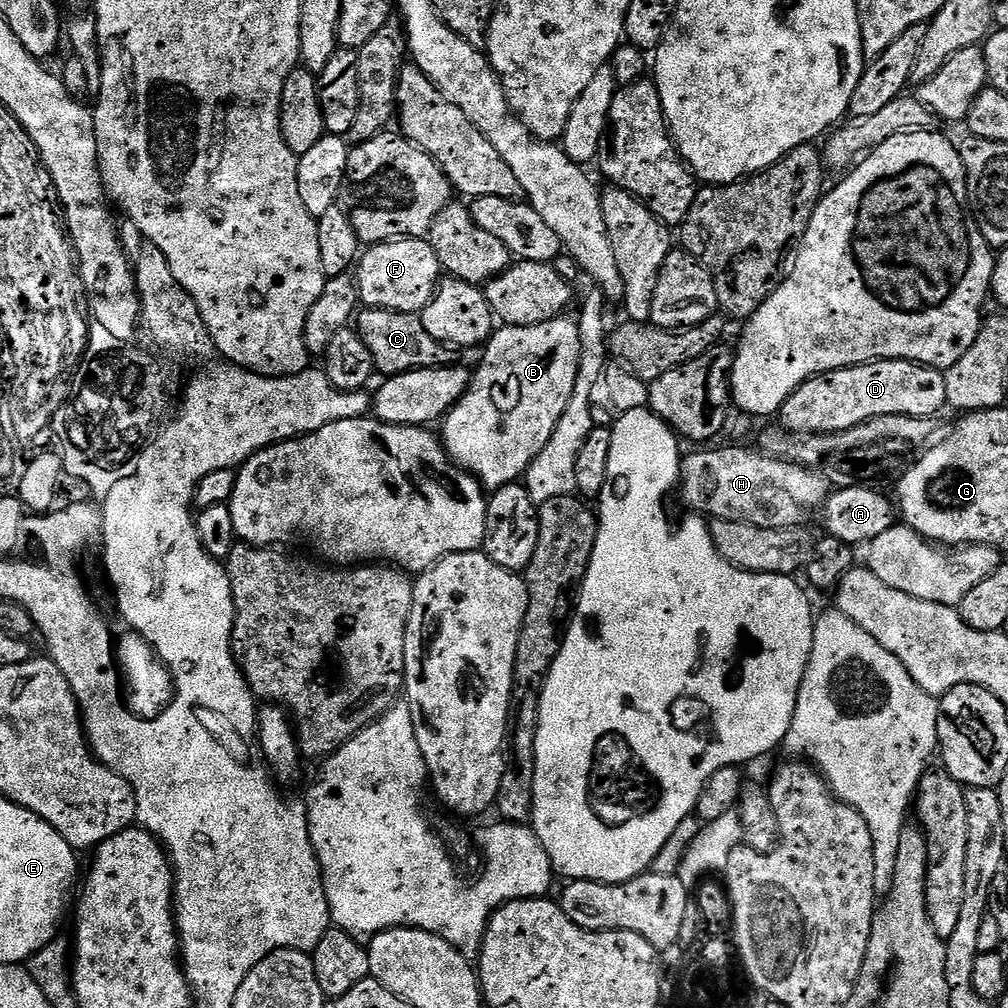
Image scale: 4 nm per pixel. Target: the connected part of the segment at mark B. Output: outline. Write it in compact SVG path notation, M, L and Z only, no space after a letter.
M571 315L555 316L550 322L525 328L501 327L493 331L480 365L471 373L468 392L442 420L442 443L449 456L465 472L471 472L485 489L495 490L515 484L528 471L534 458L542 454L542 446L550 442L550 434L558 426L558 418L566 414L566 406L574 394L580 369L580 326Z

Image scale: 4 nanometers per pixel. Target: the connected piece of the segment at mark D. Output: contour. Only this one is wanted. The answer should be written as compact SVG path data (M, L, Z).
M871 360L868 364L859 364L858 366L850 366L849 368L839 368L833 372L823 372L820 376L811 376L802 387L794 390L794 394L790 394L790 398L786 398L784 405L780 407L778 413L779 427L783 431L799 438L801 436L831 436L834 432L845 432L854 426L858 426L862 422L866 422L870 418L882 418L886 414L906 414L907 416L922 416L932 418L935 412L945 410L947 405L946 382L944 381L945 373L939 368L928 368L924 364L917 364L915 360Z

